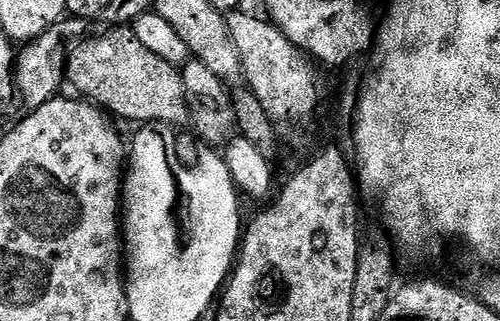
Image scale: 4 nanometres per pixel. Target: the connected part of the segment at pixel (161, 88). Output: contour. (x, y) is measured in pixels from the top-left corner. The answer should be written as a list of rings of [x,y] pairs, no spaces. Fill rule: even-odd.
[[[116,25],[105,35],[77,42],[68,56],[66,83],[69,88],[81,91],[76,93],[85,100],[99,105],[105,112],[113,111],[128,123],[188,123],[188,106],[177,64],[150,53],[128,25]]]

